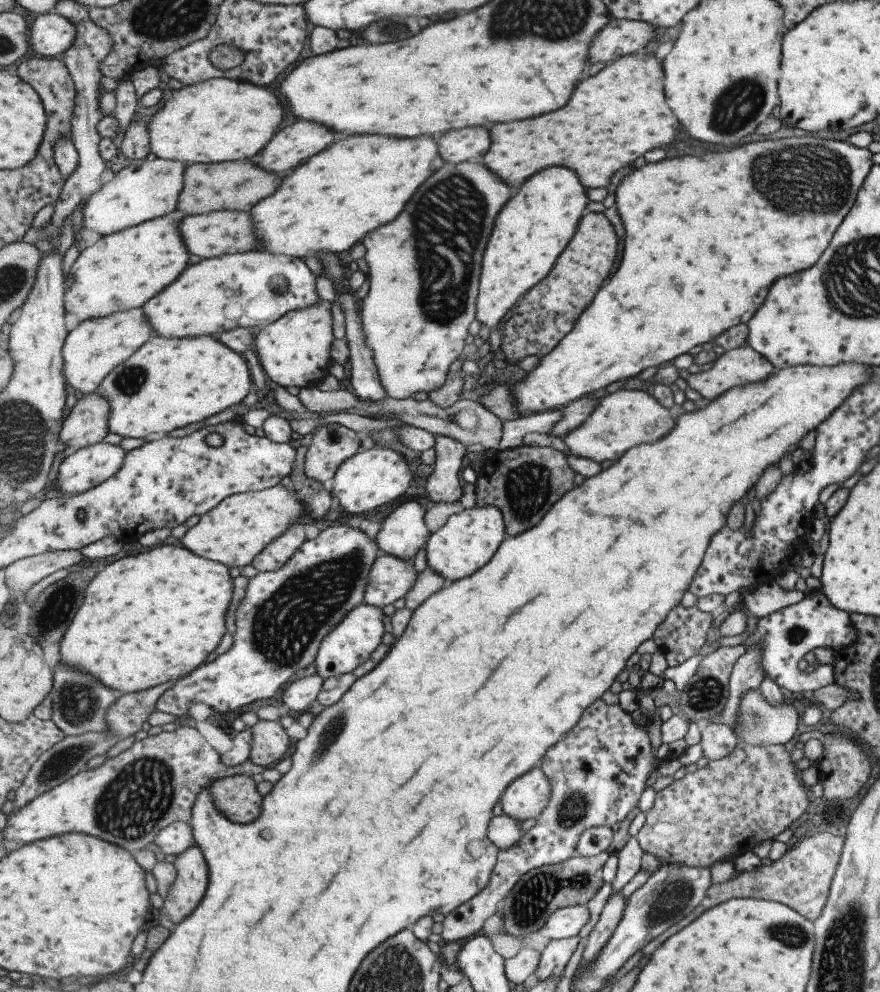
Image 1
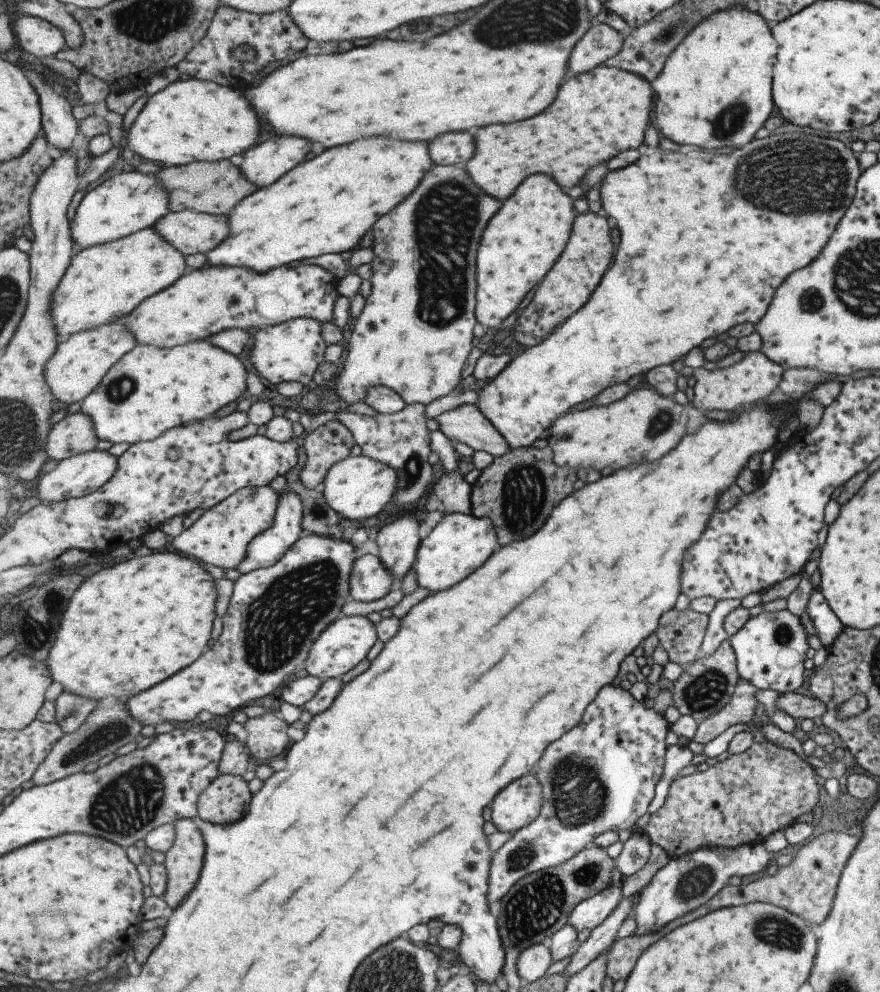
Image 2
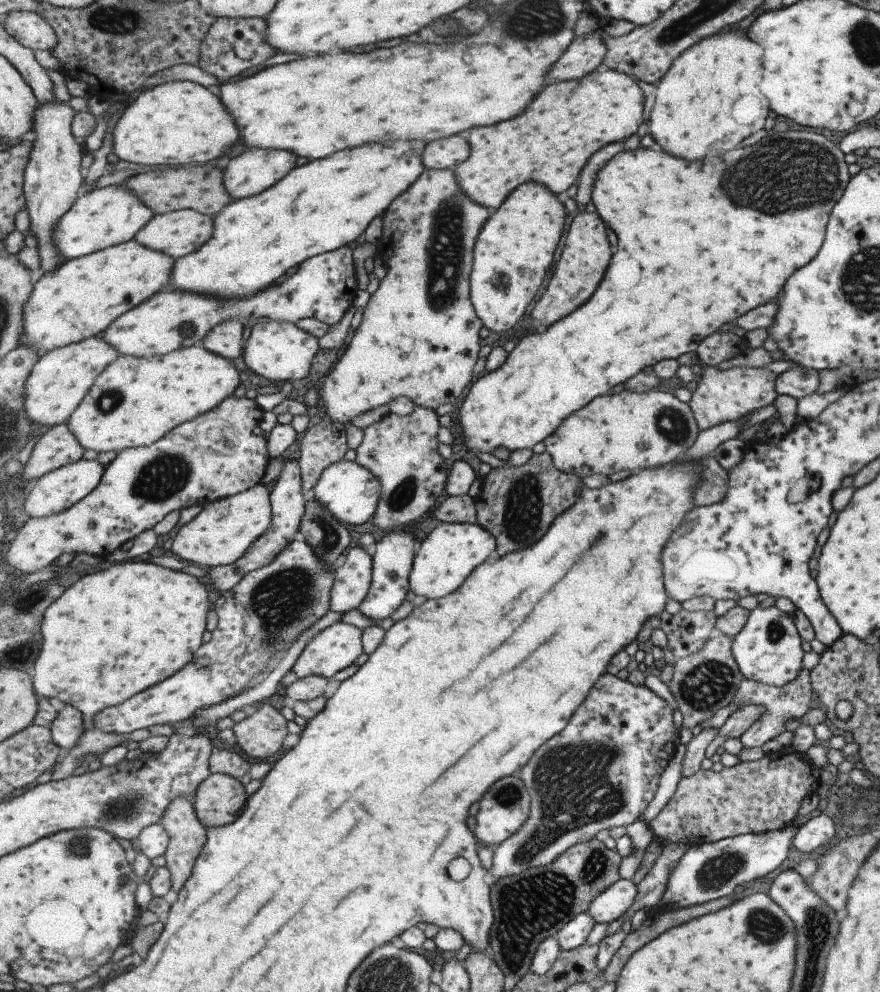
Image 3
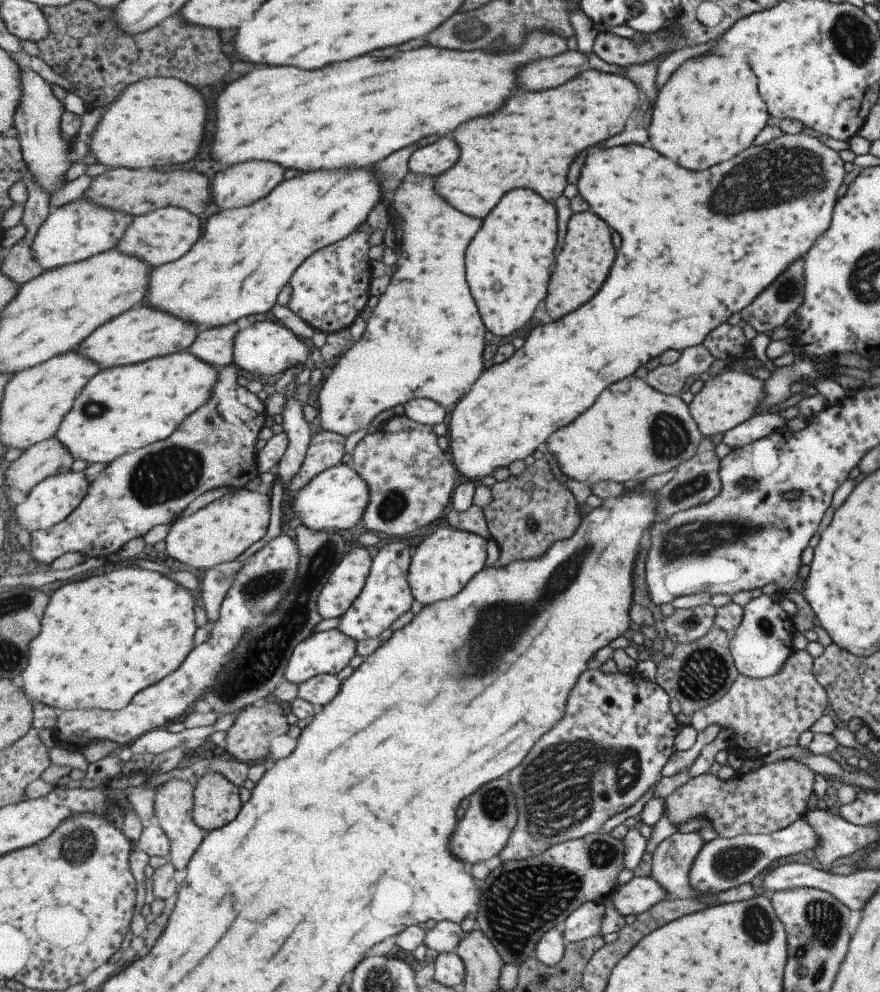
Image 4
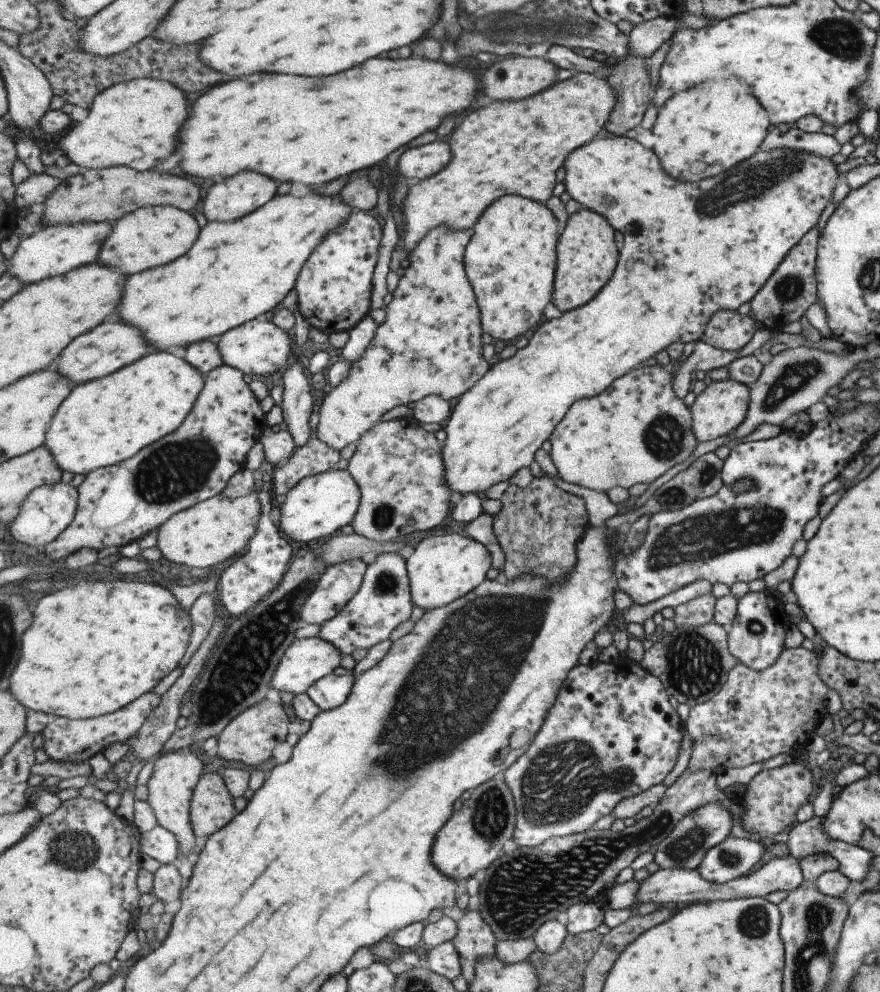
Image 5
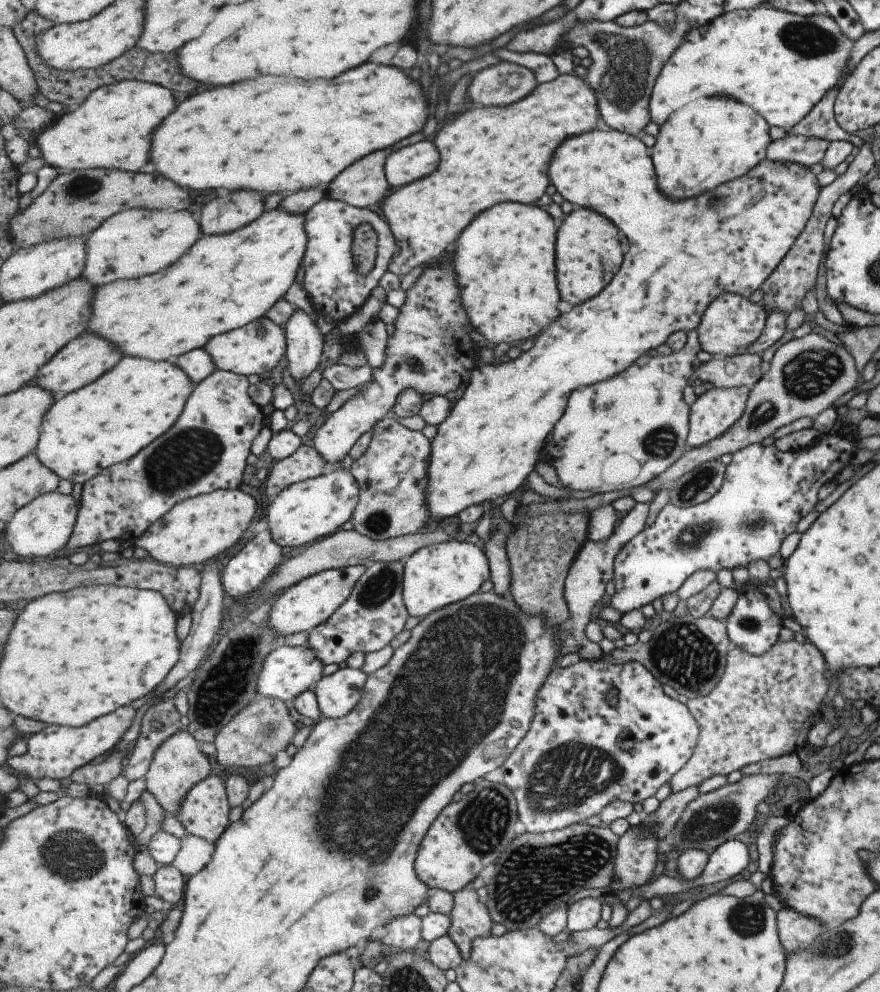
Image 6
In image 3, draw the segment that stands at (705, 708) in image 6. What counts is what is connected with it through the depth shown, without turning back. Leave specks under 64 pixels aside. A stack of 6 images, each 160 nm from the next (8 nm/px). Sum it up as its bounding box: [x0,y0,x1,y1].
[731,668,812,748]

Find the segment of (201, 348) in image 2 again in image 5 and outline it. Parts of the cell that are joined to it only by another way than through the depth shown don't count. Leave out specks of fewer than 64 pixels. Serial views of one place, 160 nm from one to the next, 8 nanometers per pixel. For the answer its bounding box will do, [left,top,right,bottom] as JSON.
[46,351,206,476]

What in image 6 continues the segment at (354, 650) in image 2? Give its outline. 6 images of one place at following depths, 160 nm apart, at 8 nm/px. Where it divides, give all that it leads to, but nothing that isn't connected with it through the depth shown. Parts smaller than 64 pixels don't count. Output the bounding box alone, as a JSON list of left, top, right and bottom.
[258,646,325,703]

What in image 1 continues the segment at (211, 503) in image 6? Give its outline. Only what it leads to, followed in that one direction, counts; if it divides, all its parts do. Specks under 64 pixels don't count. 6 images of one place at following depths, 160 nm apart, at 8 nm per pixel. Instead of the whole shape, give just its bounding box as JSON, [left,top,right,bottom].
[181,485,303,567]

